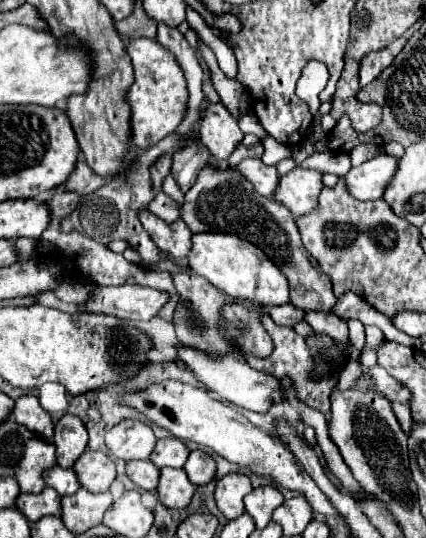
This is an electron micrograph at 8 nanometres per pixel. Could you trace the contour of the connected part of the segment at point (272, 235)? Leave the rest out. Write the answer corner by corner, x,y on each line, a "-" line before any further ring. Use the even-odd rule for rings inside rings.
207,164
201,170
197,182
185,194
185,204
181,210
181,218
185,220
189,230
241,236
243,240
257,244
273,262
277,262
277,266
285,266
281,270
291,284
291,304
295,304
297,308
329,312
329,308
333,306
333,284
329,276
321,272
311,254
303,248
293,214
279,202
271,202
265,200
265,196
259,196
253,184
241,172
237,172
237,168

